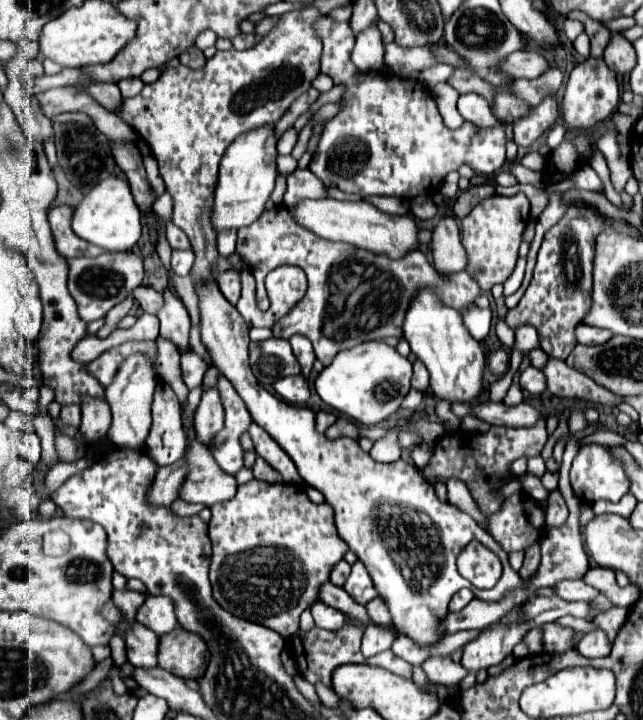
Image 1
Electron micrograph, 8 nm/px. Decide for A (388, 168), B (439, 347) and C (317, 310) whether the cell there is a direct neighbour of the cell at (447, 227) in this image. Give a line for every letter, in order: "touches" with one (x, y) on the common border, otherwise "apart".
A: apart
B: apart
C: touches (445, 276)

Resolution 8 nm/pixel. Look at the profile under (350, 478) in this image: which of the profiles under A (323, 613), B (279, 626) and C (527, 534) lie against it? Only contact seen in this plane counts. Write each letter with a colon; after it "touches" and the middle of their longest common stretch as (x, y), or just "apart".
A: apart
B: touches (334, 525)
C: touches (496, 541)

